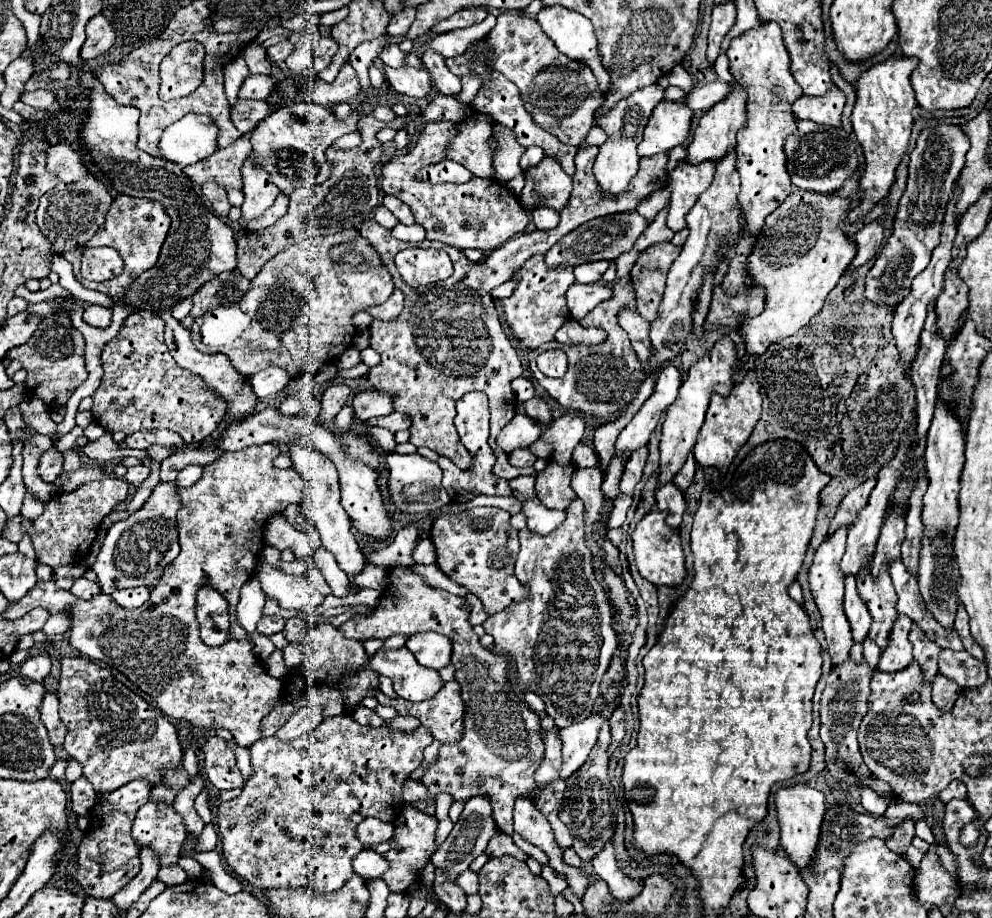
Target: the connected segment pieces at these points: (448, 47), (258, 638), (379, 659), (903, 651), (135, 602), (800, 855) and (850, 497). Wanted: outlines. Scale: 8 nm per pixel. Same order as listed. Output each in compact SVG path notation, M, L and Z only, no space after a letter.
M489 13L487 19L483 23L479 23L479 25L465 27L465 29L455 29L455 31L449 31L449 33L439 33L439 35L427 39L425 47L433 49L433 51L439 51L445 57L457 57L459 53L466 51L473 41L487 36L495 23L495 15Z
M253 633L253 649L255 649L255 655L265 661L275 651L275 645L269 641L269 637L261 633Z
M407 647L379 649L371 657L371 667L389 677L395 693L409 701L425 701L443 687L439 673L419 665Z
M901 613L897 615L887 639L887 647L881 651L881 659L877 665L879 671L895 673L899 669L905 669L911 663L913 655L911 655L911 643L907 639L911 623L913 621L907 615L901 615Z
M135 587L135 589L115 589L111 597L125 609L137 609L149 599L147 587Z
M799 783L793 787L779 789L775 793L775 803L777 803L777 819L781 825L781 847L785 853L789 853L791 861L795 861L799 869L803 869L809 865L815 853L815 845L819 841L819 825L825 813L825 795L819 789L809 787L807 783Z
M875 477L863 481L859 487L855 487L853 491L849 491L849 493L843 497L843 501L841 501L841 505L839 505L833 521L831 521L829 533L833 533L839 525L851 525L851 517L855 517L855 513L857 513L863 505L867 505L867 497L869 497L869 493L871 493L873 487L875 487Z

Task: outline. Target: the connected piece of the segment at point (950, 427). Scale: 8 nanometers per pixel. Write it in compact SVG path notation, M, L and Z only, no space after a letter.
M937 401L937 409L931 421L931 429L927 433L927 449L925 449L925 465L927 465L927 479L929 489L923 497L923 525L931 537L939 537L939 533L955 533L959 507L957 507L957 495L959 495L959 475L965 463L965 435L961 431L959 421L951 417L951 411L947 411L941 401Z

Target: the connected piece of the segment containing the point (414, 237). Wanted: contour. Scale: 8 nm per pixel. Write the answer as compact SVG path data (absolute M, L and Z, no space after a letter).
M399 223L399 225L395 225L395 227L391 229L391 233L393 233L395 239L405 241L405 243L411 243L411 245L425 241L423 225L417 225L417 223L415 223L415 225L403 225L403 223Z

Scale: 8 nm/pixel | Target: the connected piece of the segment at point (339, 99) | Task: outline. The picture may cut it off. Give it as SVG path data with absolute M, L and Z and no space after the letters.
M345 65L341 69L341 75L337 75L335 83L325 83L325 81L315 81L311 85L311 93L309 99L313 103L323 105L325 109L333 111L333 107L337 103L345 103L351 101L355 95L359 93L359 81L355 71L351 69L351 65Z

